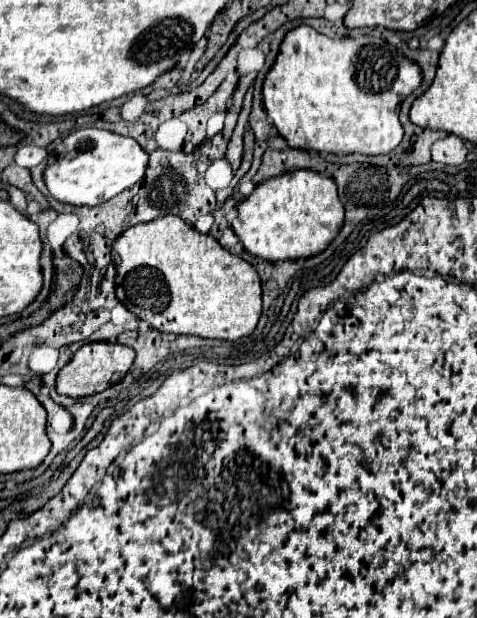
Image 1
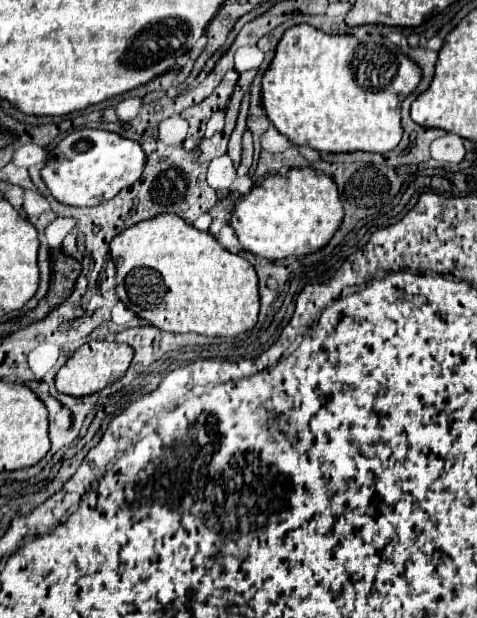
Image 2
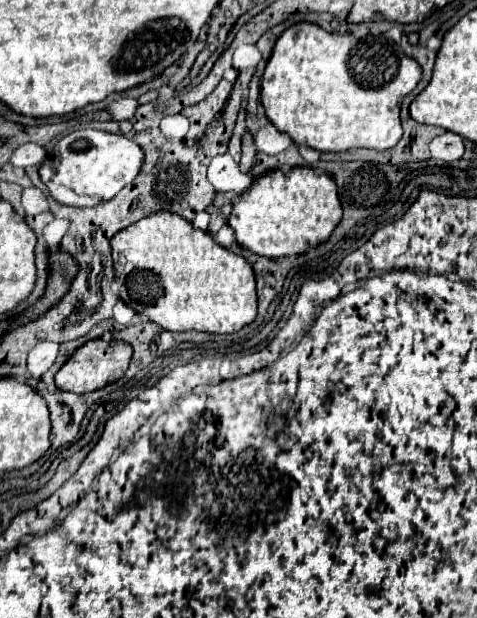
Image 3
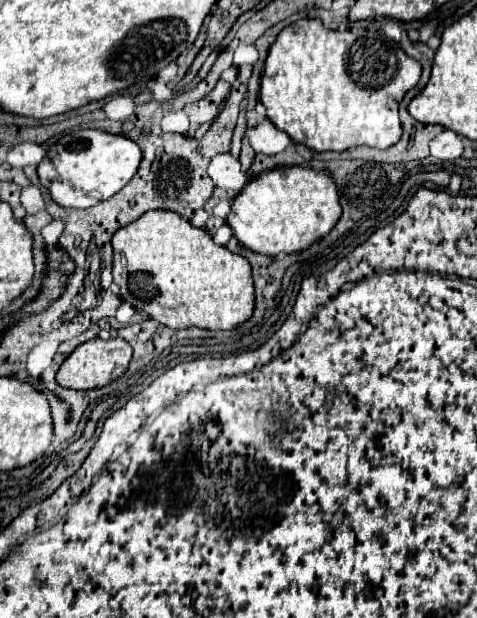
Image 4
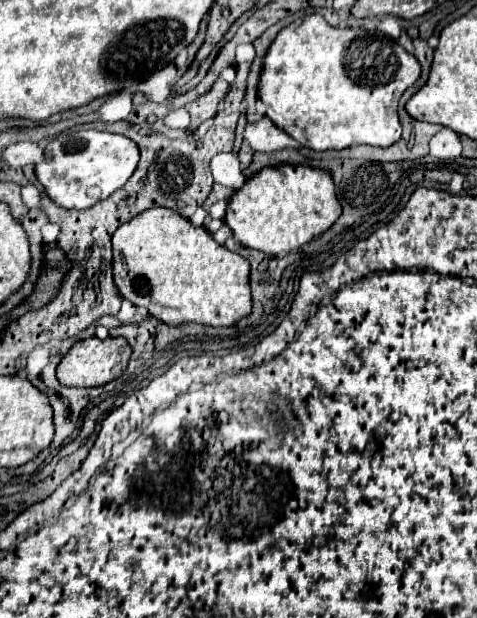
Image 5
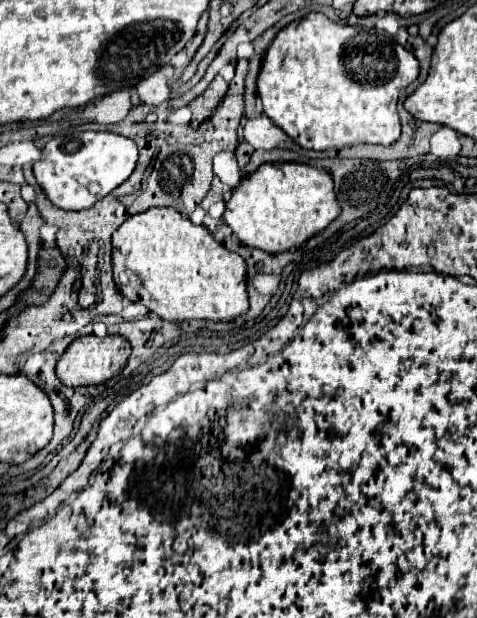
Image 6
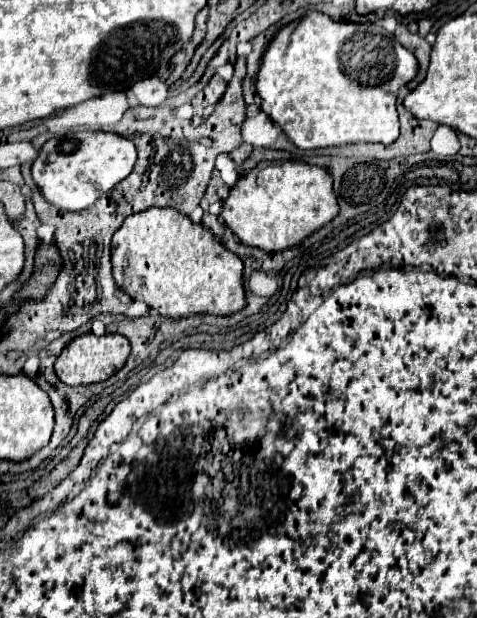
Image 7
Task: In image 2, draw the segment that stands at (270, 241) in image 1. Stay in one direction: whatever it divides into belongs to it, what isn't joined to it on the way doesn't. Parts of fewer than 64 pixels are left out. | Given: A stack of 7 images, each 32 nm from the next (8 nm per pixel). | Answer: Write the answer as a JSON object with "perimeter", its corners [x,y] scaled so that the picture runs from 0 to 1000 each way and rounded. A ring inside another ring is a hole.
{"perimeter":[[[616,272],[562,285],[549,298],[537,298],[520,317],[503,320],[482,366],[512,405],[562,421],[591,421],[675,405],[713,369],[717,353],[721,340],[700,291],[654,272]]]}

